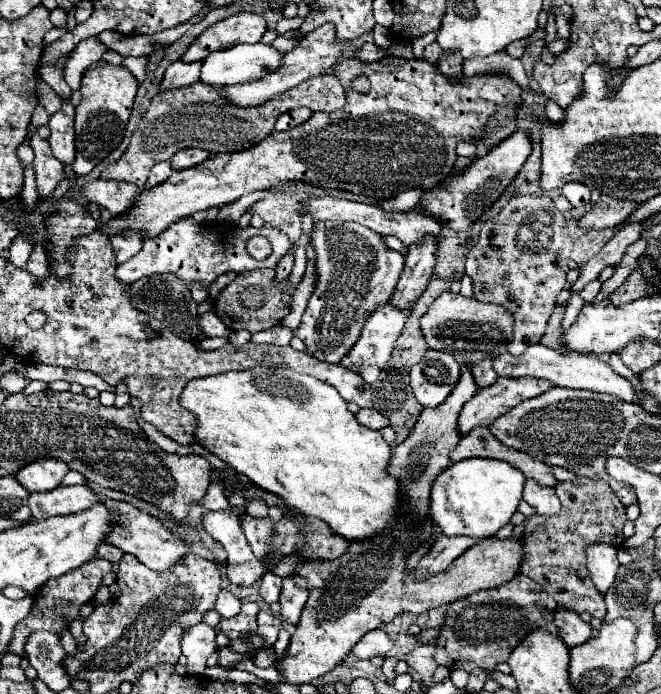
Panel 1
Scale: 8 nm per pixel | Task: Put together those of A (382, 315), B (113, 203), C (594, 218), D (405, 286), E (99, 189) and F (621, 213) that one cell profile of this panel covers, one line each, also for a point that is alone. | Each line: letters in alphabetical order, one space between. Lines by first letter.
A
B E
C F
D

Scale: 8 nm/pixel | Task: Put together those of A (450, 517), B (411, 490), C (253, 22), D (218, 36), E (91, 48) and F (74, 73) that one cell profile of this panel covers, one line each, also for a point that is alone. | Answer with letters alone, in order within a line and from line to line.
A
B
C D
E F

